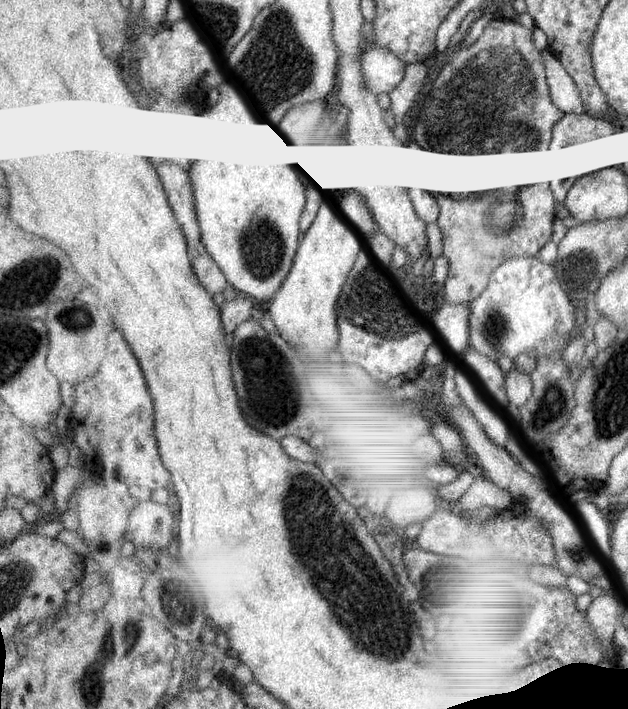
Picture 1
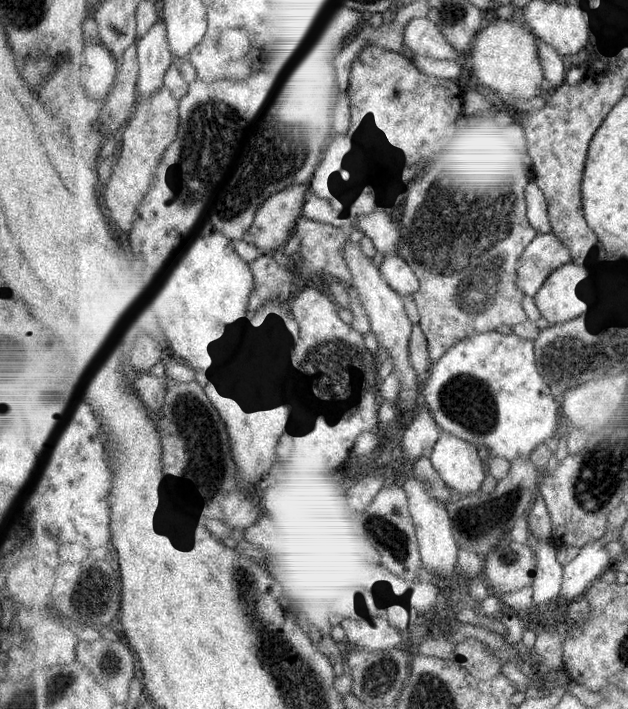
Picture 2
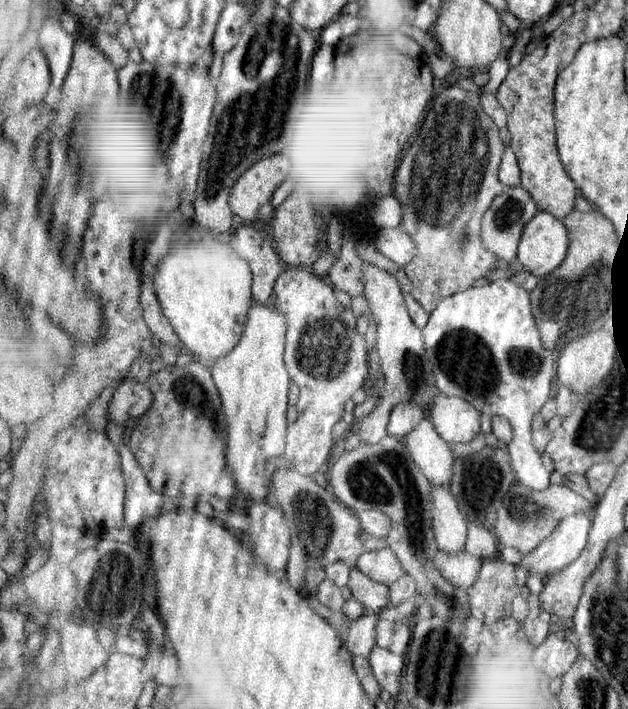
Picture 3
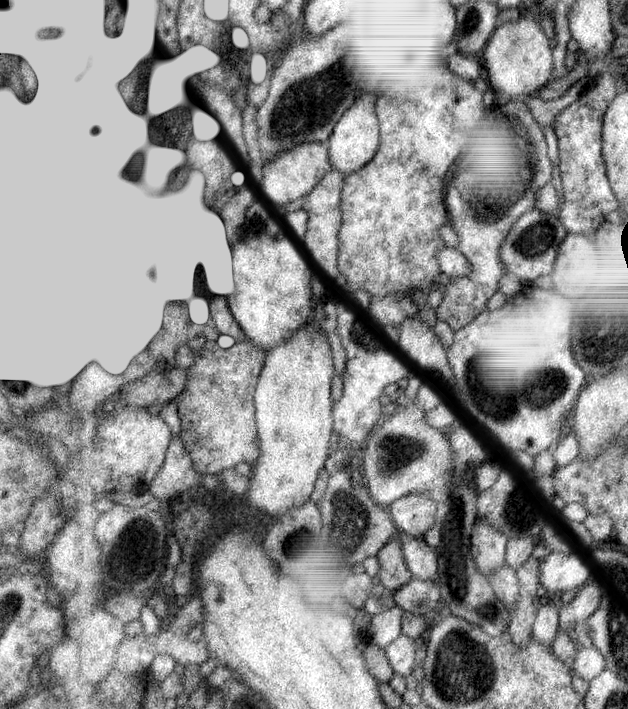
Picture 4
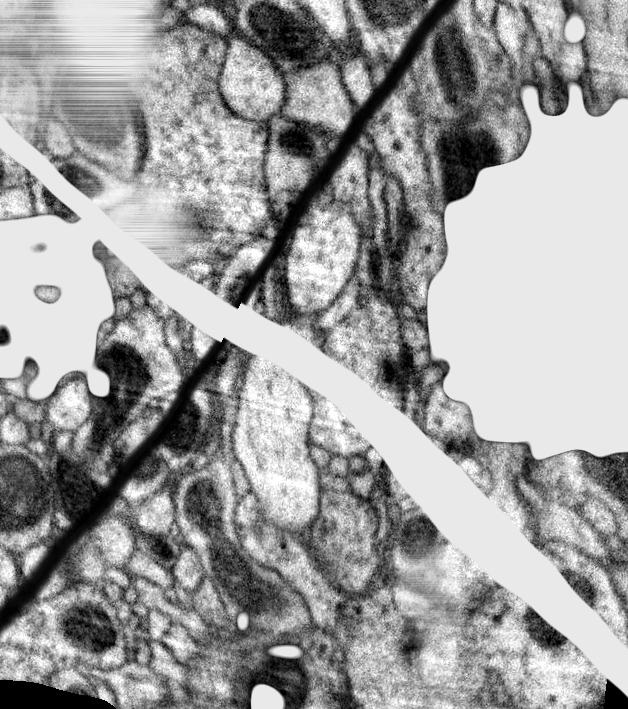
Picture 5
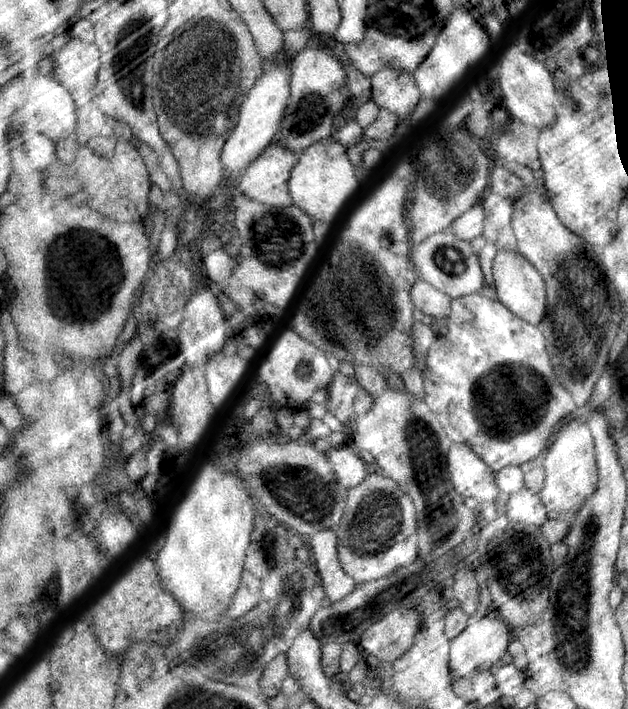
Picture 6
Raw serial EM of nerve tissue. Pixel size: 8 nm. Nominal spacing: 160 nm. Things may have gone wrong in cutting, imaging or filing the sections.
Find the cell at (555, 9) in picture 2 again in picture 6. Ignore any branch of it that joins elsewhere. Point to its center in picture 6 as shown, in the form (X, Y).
(530, 88)

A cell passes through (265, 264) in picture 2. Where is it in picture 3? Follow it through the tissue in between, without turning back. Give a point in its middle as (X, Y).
(262, 255)

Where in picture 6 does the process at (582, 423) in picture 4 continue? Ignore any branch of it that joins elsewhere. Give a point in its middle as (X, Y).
(572, 469)

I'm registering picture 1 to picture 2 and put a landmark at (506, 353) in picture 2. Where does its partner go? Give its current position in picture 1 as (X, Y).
(533, 270)

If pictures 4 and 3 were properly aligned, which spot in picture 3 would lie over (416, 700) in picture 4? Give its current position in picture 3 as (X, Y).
(400, 708)

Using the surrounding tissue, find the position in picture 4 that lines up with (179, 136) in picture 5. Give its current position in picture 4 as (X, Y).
(418, 191)

